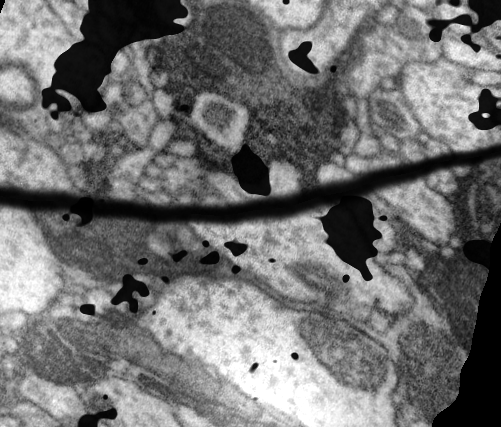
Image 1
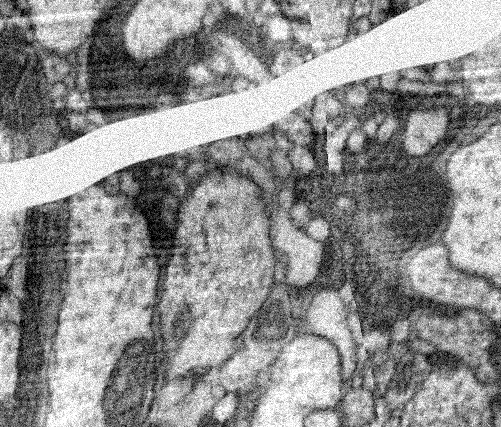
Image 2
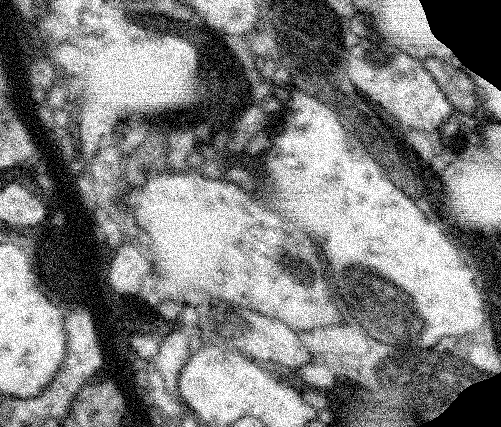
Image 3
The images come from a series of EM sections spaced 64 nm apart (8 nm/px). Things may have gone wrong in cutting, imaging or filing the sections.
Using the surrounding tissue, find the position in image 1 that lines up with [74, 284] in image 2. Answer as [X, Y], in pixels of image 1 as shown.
[220, 365]

